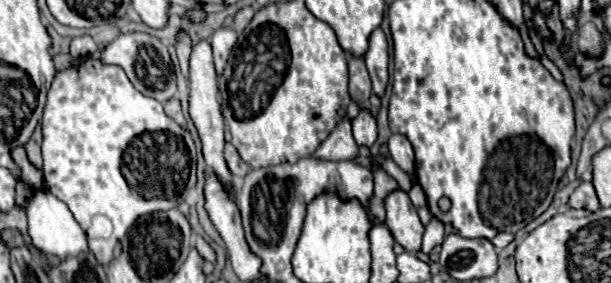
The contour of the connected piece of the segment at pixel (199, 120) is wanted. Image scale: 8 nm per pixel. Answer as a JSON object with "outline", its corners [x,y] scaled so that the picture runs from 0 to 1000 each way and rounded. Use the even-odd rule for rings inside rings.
{"outline":[[[337,138],[324,145],[314,166],[314,194],[311,194],[311,413],[331,491],[331,541],[334,541],[337,583],[347,590],[347,604],[354,604],[354,618],[360,618],[360,633],[367,633],[367,647],[373,647],[373,661],[380,661],[380,675],[386,675],[380,611],[373,604],[367,548],[363,548],[363,534],[367,534],[367,420],[363,420],[360,364],[357,364],[357,300],[354,300],[350,216],[347,216],[347,166]]]}

